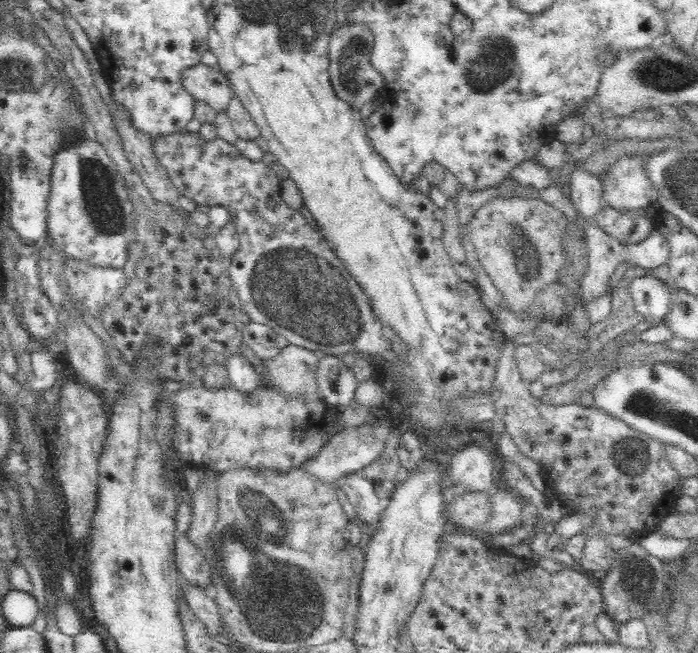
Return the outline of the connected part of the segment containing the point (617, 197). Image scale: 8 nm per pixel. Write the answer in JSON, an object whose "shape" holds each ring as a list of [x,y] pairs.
{"shape":[[[624,156],[601,176],[601,204],[623,212],[645,209],[656,202],[657,194],[644,176],[637,158]]]}

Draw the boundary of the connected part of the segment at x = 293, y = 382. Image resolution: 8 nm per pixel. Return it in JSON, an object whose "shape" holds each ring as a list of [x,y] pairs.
{"shape":[[[289,344],[268,365],[268,376],[264,383],[282,387],[287,394],[299,392],[304,396],[317,393],[317,354],[311,350]]]}

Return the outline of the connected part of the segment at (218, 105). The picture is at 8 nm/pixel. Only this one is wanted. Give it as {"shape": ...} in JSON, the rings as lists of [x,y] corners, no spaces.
{"shape":[[[203,63],[186,67],[180,72],[181,86],[183,89],[193,96],[196,101],[206,101],[214,110],[219,113],[226,111],[233,97],[227,78],[223,75],[218,67],[217,70],[210,68]]]}

